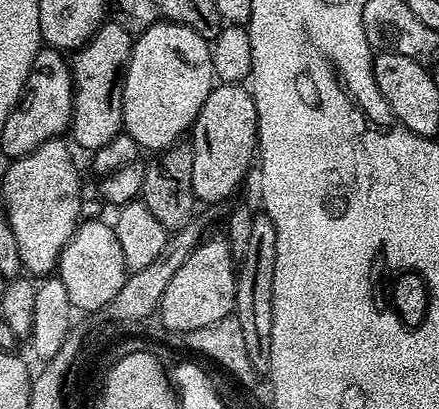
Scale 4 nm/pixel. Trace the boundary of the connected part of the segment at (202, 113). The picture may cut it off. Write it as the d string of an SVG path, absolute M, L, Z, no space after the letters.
M217 83L211 94L202 102L202 110L198 110L198 118L192 123L190 129L190 147L192 149L192 185L197 201L216 204L224 200L244 180L248 167L253 167L254 157L258 152L258 133L256 131L256 103L251 91L244 84Z

